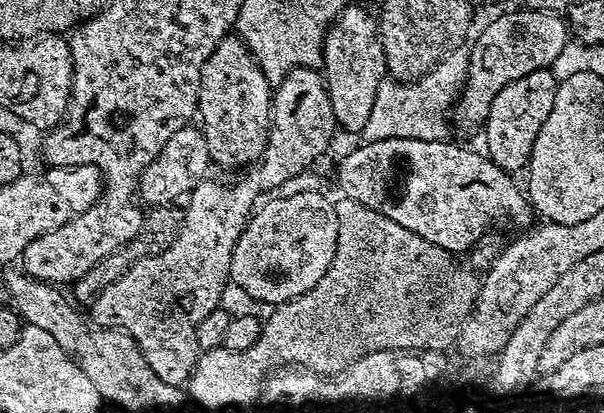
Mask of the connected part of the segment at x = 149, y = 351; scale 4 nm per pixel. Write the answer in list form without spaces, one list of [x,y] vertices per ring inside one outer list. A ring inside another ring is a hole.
[[[186,222],[187,229],[183,232],[182,238],[176,243],[175,247],[170,247],[169,251],[161,251],[160,254],[155,254],[151,258],[143,258],[137,264],[133,264],[133,268],[129,268],[129,272],[125,272],[125,276],[121,276],[121,280],[117,280],[113,284],[109,284],[109,288],[105,288],[100,292],[90,303],[89,309],[95,319],[94,325],[97,327],[110,327],[128,334],[135,345],[139,347],[140,352],[143,353],[144,360],[148,362],[148,366],[161,378],[161,380],[168,382],[170,385],[175,385],[178,388],[186,383],[187,379],[191,377],[192,370],[196,369],[201,353],[201,343],[198,340],[198,324],[203,321],[205,316],[209,315],[220,305],[219,297],[223,294],[223,285],[228,285],[229,275],[231,273],[231,253],[235,247],[235,242],[239,238],[239,229],[236,226],[230,226],[227,222]]]

